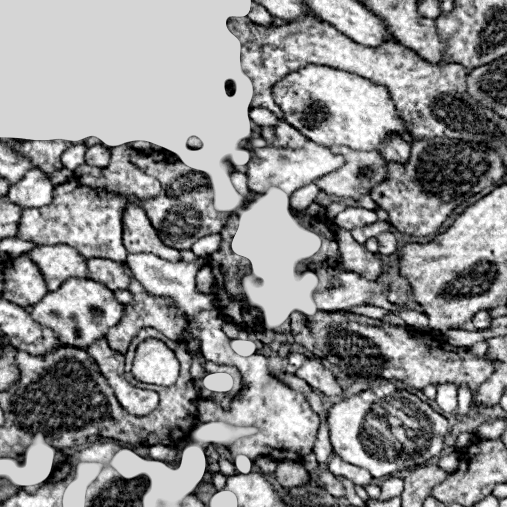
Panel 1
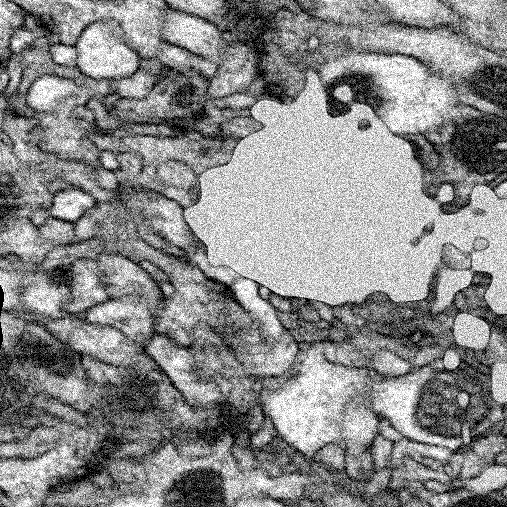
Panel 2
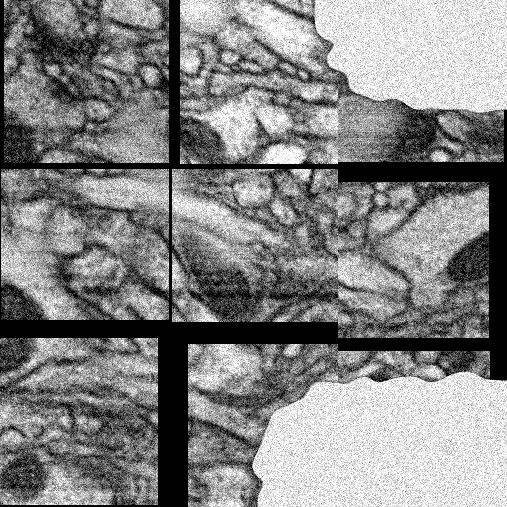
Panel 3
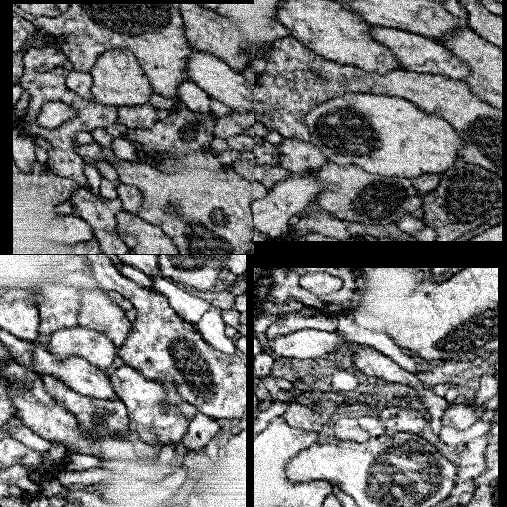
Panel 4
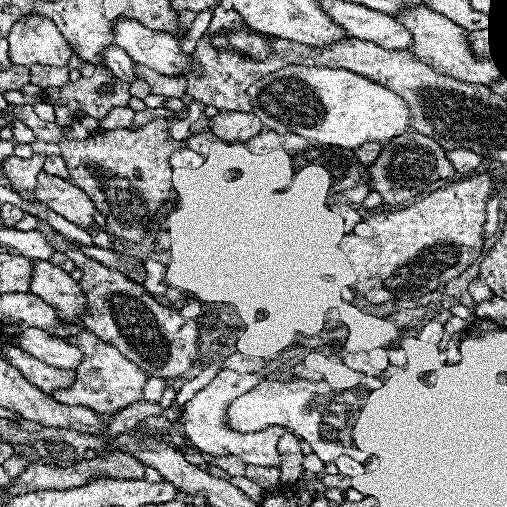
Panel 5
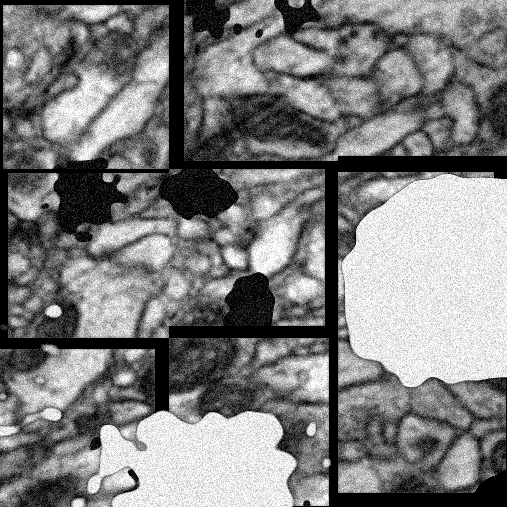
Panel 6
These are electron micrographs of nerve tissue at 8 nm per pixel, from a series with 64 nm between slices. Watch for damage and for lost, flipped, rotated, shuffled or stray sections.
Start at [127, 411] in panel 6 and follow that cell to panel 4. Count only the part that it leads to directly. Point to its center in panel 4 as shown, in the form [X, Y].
[428, 183]

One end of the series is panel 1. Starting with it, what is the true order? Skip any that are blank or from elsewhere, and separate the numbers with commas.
1, 2, 4, 5, 3, 6

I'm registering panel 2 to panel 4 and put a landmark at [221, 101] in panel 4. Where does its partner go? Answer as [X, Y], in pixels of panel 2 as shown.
[211, 61]

